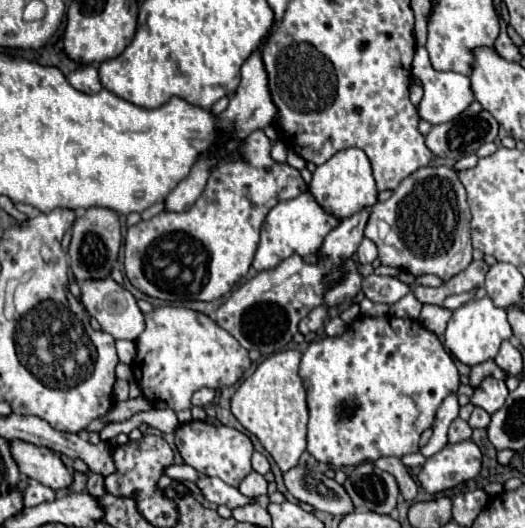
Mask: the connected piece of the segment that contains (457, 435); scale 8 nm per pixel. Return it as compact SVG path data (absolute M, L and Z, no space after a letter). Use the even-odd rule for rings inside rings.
M461 417L453 419L453 423L449 425L449 443L459 443L459 441L467 441L471 439L471 427L467 421L463 421Z

